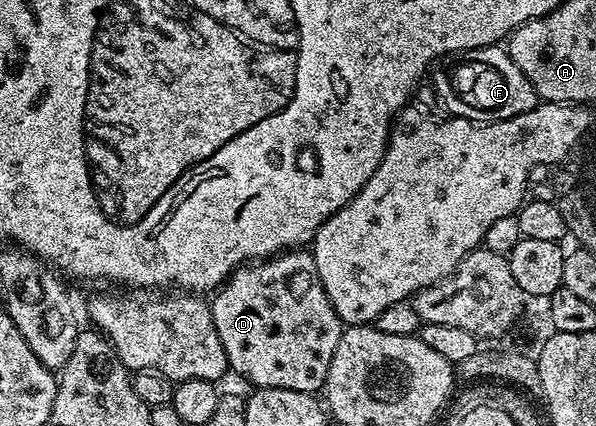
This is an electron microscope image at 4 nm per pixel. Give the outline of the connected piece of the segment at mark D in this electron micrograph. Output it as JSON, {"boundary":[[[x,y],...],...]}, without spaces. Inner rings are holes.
{"boundary":[[[308,249],[286,250],[234,270],[212,295],[211,309],[215,332],[219,332],[223,352],[227,352],[229,370],[246,378],[250,387],[291,388],[291,392],[312,395],[324,387],[327,368],[331,368],[331,356],[335,356],[335,344],[339,344],[341,339],[343,323],[319,280],[315,260]]]}

